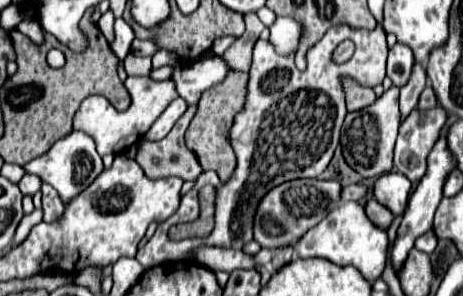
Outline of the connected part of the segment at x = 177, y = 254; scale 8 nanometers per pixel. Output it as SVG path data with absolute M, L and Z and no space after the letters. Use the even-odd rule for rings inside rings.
M380 24L374 30L348 30L346 26L334 26L316 46L312 46L312 50L308 50L306 72L300 72L294 66L294 58L280 58L272 50L272 44L268 40L258 40L254 44L252 66L248 72L246 102L228 130L228 138L236 154L236 168L232 176L226 182L214 176L213 171L204 171L202 176L198 176L194 186L182 198L176 214L158 224L148 244L138 250L136 260L144 268L152 268L168 260L184 260L188 258L188 252L198 246L222 246L240 250L244 244L248 244L252 240L252 218L256 206L260 198L268 192L268 188L278 186L286 180L318 178L330 164L332 154L340 142L340 128L346 116L340 76L352 76L362 86L370 88L382 84L386 76L386 54L386 32ZM344 40L352 40L356 46L352 60L344 64L334 64L332 52ZM302 90L306 94L298 94ZM318 92L326 96L318 96ZM207 184L216 188L216 226L204 238L170 240L168 228L172 224L198 218L196 194Z

